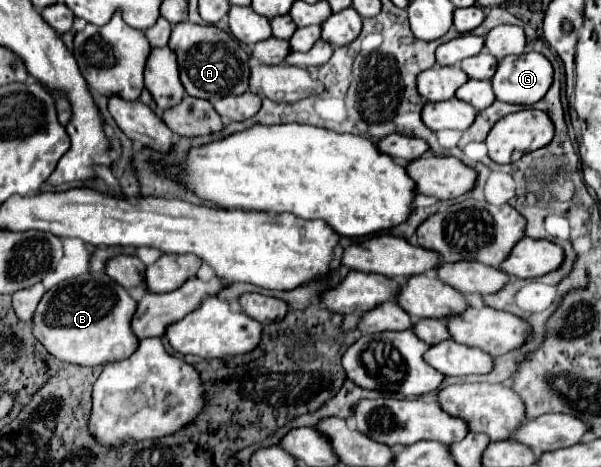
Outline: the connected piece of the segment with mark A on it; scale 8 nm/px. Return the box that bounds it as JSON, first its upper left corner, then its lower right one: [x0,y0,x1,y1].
[169,22,249,102]

